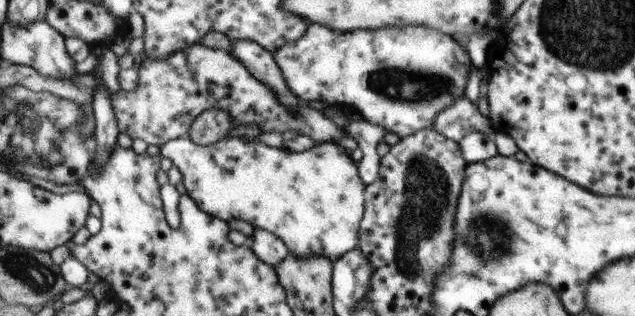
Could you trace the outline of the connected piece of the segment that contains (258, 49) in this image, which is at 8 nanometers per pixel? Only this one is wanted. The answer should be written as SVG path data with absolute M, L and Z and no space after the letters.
M235 40L232 45L233 54L247 66L256 78L270 85L283 104L293 109L301 105L300 99L290 90L286 79L282 77L274 53L253 40Z

